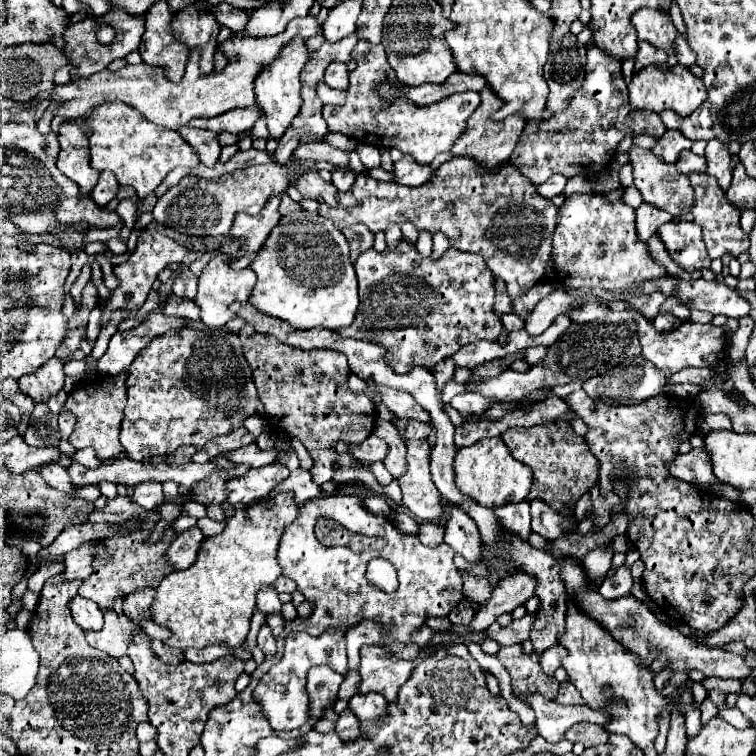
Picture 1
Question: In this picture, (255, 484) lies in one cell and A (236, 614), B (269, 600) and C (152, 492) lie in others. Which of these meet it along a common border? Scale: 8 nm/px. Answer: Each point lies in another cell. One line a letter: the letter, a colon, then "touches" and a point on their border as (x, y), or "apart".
A: touches (254, 502)
B: apart
C: apart

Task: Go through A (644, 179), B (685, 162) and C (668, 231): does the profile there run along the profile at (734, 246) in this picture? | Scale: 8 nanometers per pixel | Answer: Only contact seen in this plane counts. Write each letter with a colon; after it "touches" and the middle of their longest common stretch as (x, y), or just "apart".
A: touches (693, 192)
B: touches (696, 172)
C: touches (703, 239)

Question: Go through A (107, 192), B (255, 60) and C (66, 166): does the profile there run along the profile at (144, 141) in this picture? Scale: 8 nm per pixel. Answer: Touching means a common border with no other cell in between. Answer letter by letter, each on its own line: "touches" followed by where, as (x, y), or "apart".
A: touches (113, 174)
B: touches (135, 110)
C: touches (88, 156)

